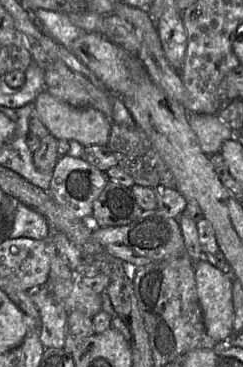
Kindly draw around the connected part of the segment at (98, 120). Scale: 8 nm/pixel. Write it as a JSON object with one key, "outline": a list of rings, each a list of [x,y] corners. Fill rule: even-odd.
{"outline":[[[42,91],[33,102],[33,111],[57,140],[76,140],[84,147],[108,143],[113,122],[92,106],[74,107]]]}

